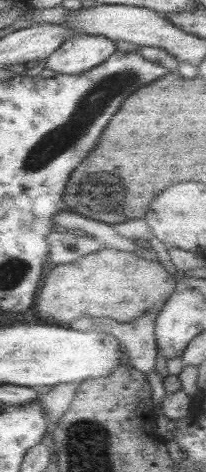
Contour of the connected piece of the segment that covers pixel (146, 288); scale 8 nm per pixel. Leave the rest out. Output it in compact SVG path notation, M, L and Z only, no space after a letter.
M105 247L77 258L71 264L53 265L36 293L37 302L34 304L37 314L62 326L81 317L112 318L124 323L143 316L144 312L160 311L178 285L180 281L160 262Z

